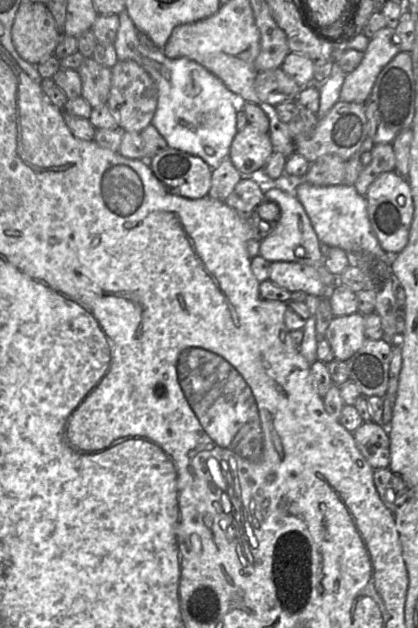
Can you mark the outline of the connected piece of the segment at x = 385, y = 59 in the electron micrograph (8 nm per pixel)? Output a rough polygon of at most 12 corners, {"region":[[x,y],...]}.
{"region":[[386,26],[345,76],[339,100],[364,103],[400,51]]}

